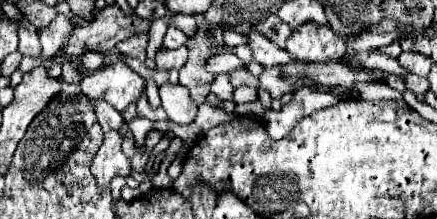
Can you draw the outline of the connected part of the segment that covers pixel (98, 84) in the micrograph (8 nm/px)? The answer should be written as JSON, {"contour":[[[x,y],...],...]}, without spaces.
{"contour":[[[115,62],[83,76],[79,88],[81,94],[93,102],[93,108],[97,100],[105,100],[115,110],[123,112],[127,104],[135,102],[141,96],[141,92],[145,90],[145,80],[127,64]]]}

